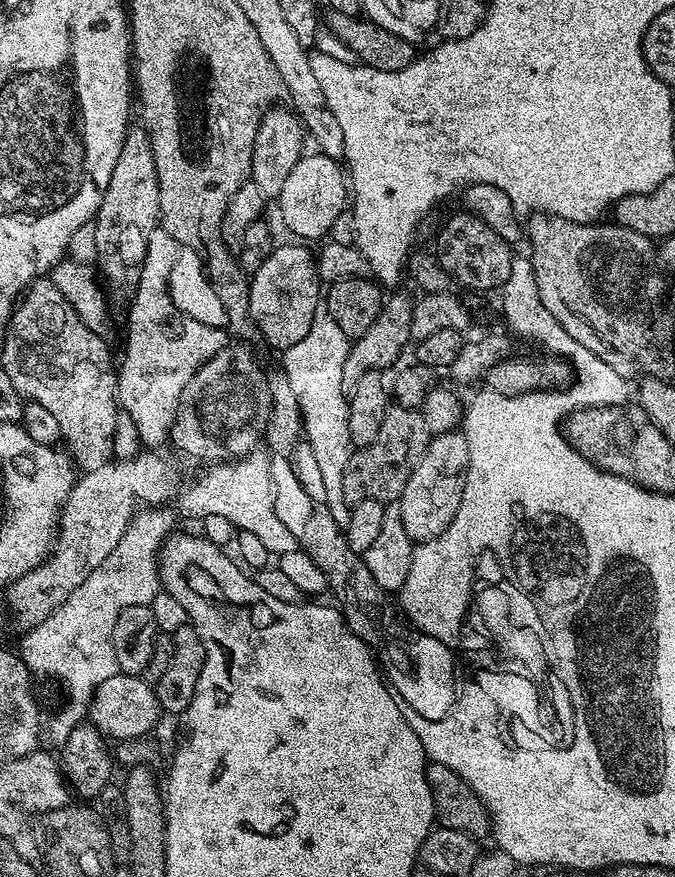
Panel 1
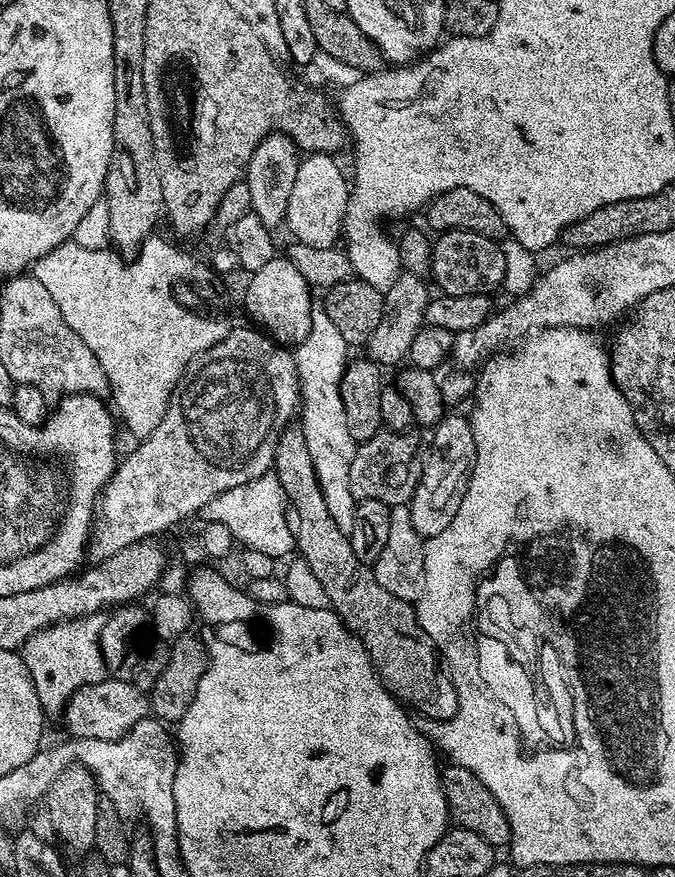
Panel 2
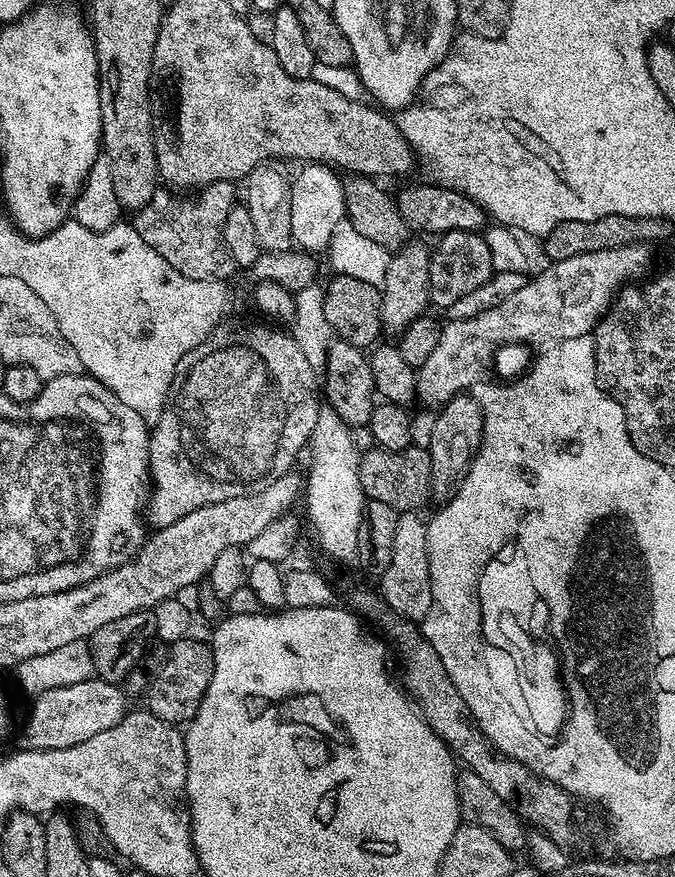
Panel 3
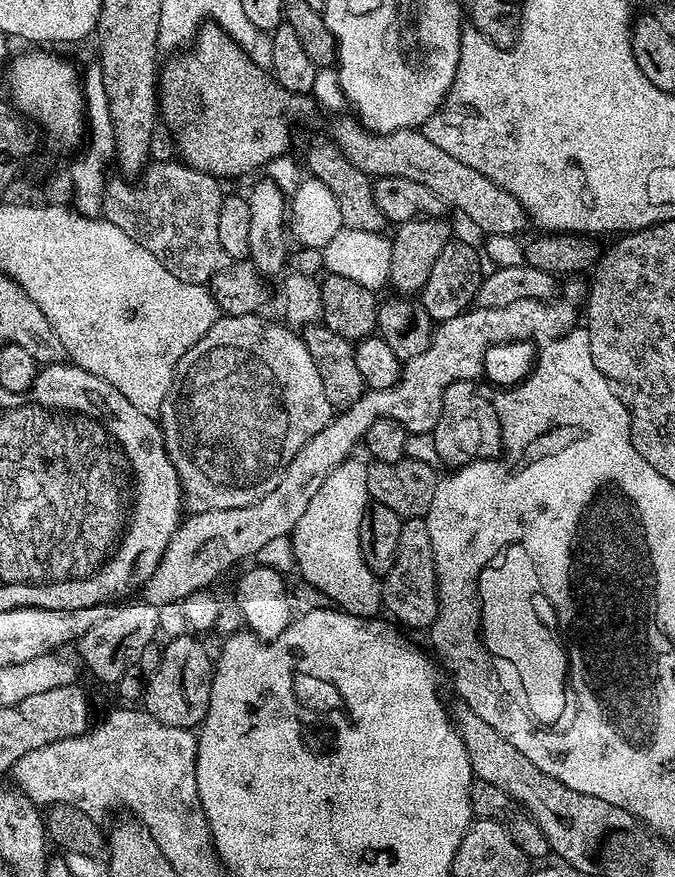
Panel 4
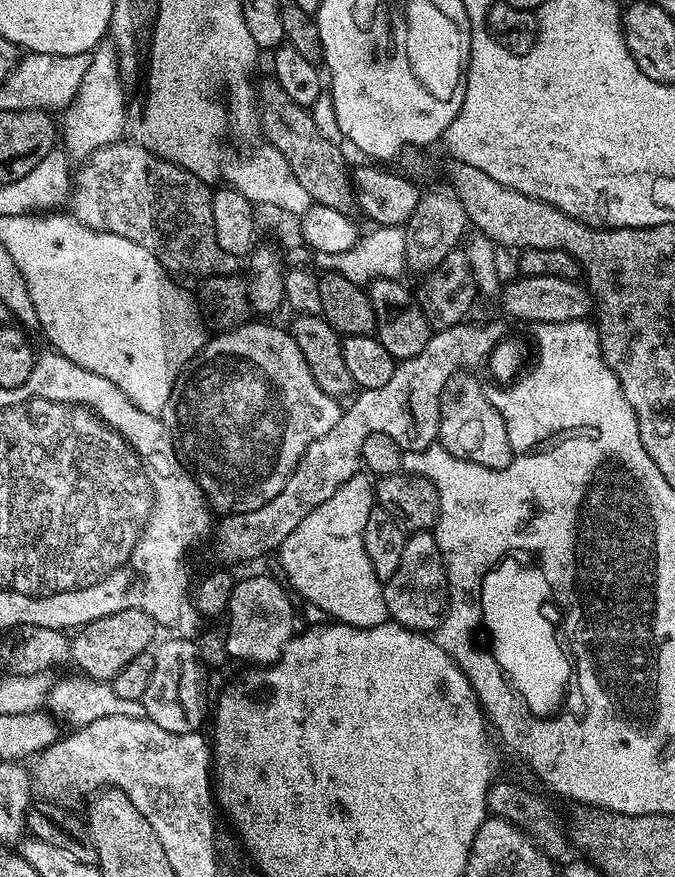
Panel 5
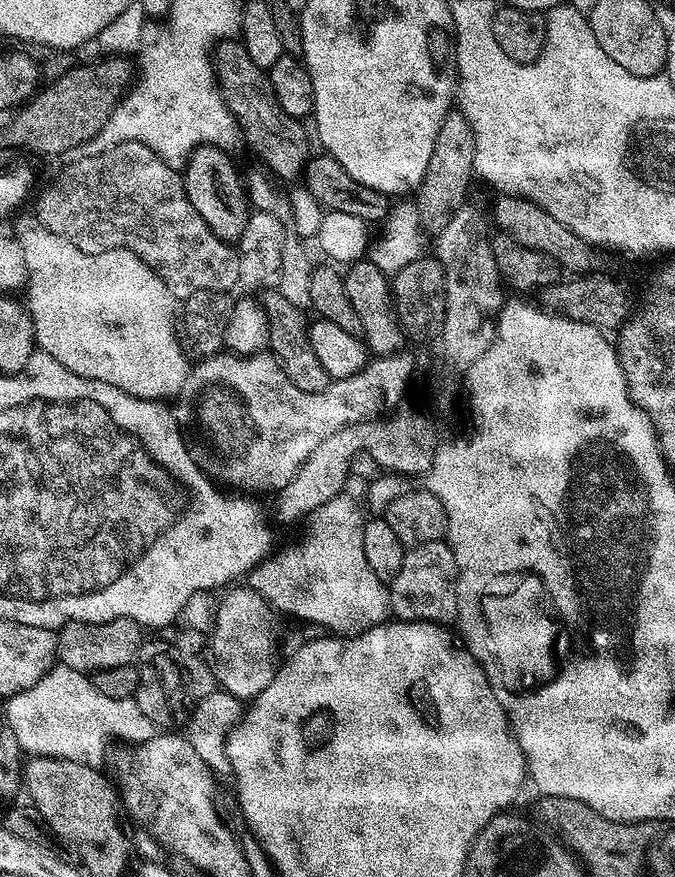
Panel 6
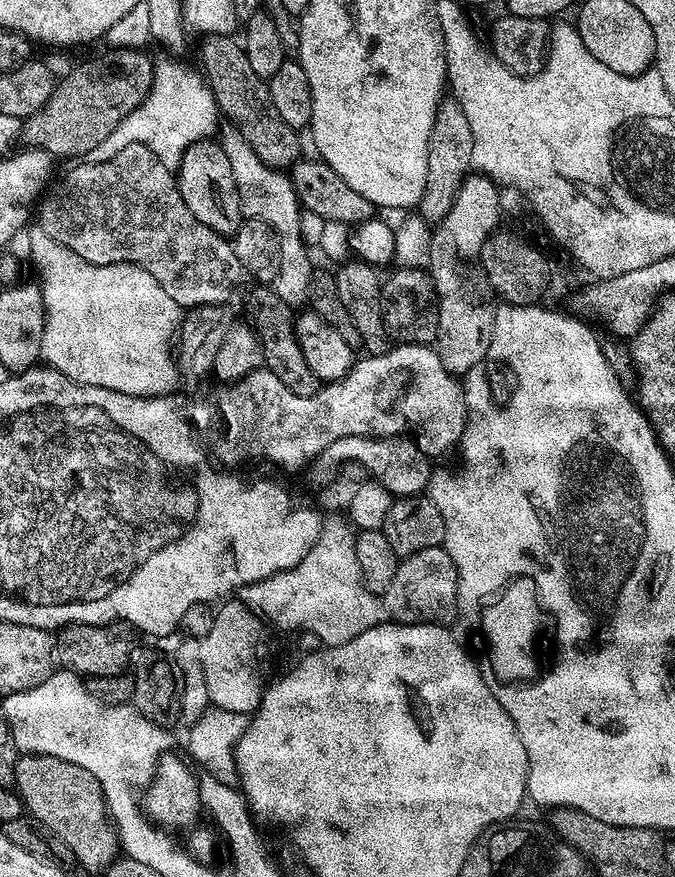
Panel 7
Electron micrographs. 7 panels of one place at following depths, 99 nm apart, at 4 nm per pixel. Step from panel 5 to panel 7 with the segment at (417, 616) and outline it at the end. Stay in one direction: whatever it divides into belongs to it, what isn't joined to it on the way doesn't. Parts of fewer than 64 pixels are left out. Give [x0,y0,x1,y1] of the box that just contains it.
[382,547,458,625]

